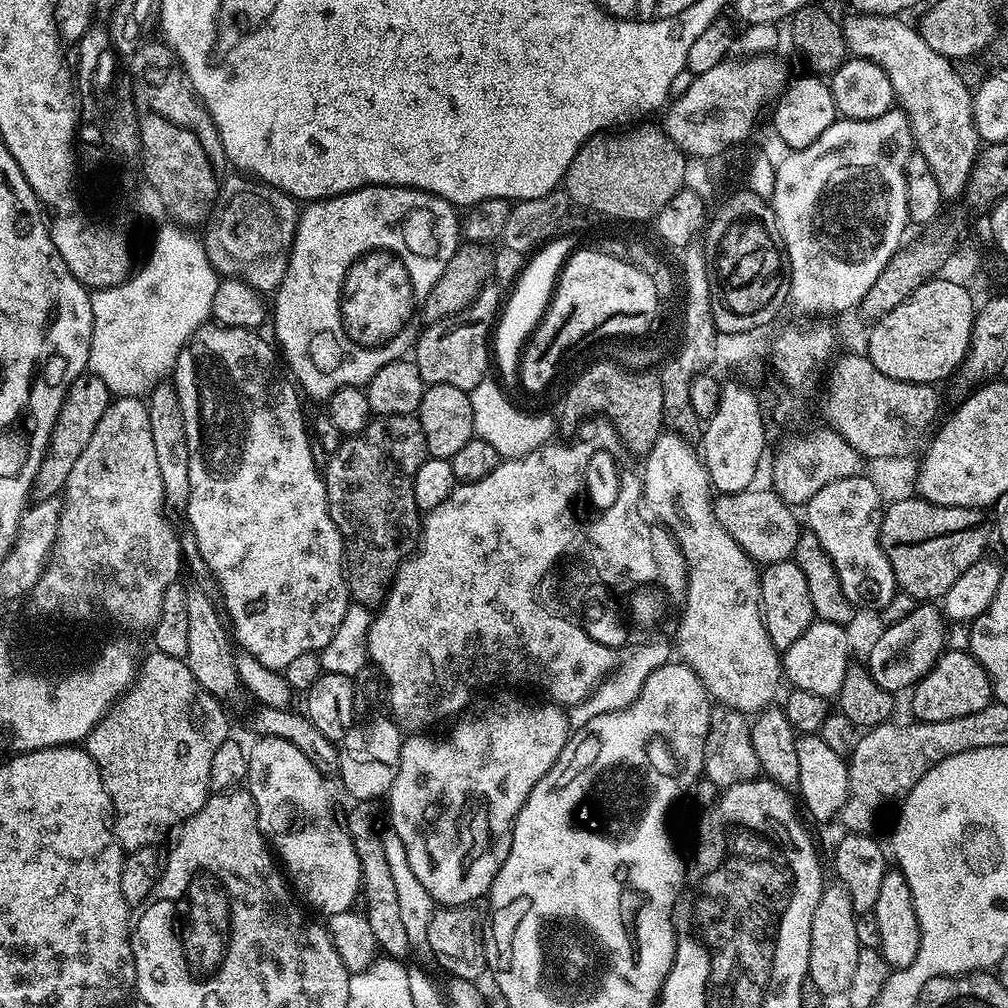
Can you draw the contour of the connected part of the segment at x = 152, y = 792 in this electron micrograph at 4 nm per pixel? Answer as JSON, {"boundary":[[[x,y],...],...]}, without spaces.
{"boundary":[[[155,650],[149,651],[149,656],[145,658],[144,665],[138,668],[134,679],[127,692],[117,699],[116,703],[109,708],[107,714],[101,718],[97,724],[92,727],[92,733],[86,737],[86,750],[90,754],[90,758],[98,766],[100,777],[104,783],[106,794],[112,803],[112,816],[114,817],[114,831],[116,840],[120,843],[121,848],[131,850],[134,848],[150,848],[159,845],[160,839],[167,834],[168,831],[179,829],[180,825],[186,820],[193,819],[198,810],[202,810],[202,806],[208,801],[210,789],[210,762],[214,758],[214,754],[218,750],[218,746],[222,746],[224,740],[229,739],[228,732],[228,716],[224,713],[224,708],[219,699],[206,691],[199,684],[191,673],[190,666],[185,664],[184,660],[178,658],[170,658],[170,654],[162,654]]]}

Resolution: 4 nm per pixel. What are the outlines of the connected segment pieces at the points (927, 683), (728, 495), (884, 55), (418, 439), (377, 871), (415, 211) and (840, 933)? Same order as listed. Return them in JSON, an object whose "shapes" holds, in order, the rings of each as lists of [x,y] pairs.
{"shapes":[[[[963,651],[941,652],[935,666],[911,689],[912,712],[917,721],[926,724],[946,722],[946,718],[962,718],[993,703],[992,683],[986,670],[975,660],[971,651]]],[[[753,486],[741,492],[722,492],[712,501],[714,518],[738,546],[755,560],[757,565],[773,564],[789,559],[796,551],[796,537],[800,535],[801,525],[796,525],[796,516],[781,496],[767,487]]],[[[852,15],[856,16],[848,21],[845,19],[842,24],[849,53],[886,70],[886,78],[890,78],[890,86],[894,86],[899,111],[904,112],[908,119],[915,151],[930,162],[930,170],[934,170],[934,178],[938,178],[944,197],[949,201],[959,196],[961,199],[982,147],[972,118],[973,89],[964,85],[963,78],[956,73],[957,65],[938,54],[938,50],[926,46],[926,38],[922,38],[904,18],[899,15]]],[[[419,415],[411,416],[382,416],[373,419],[363,432],[358,436],[349,436],[341,443],[338,451],[331,453],[327,457],[328,469],[323,469],[324,485],[326,486],[326,494],[328,495],[328,513],[334,522],[334,526],[338,526],[340,537],[344,539],[344,575],[348,582],[348,594],[353,601],[356,600],[364,608],[372,608],[376,610],[383,605],[388,599],[388,594],[392,590],[393,584],[396,582],[396,576],[400,572],[400,567],[404,565],[404,561],[409,559],[417,551],[418,545],[422,540],[422,513],[420,508],[414,502],[414,478],[418,474],[418,470],[423,466],[425,460],[429,459],[428,447],[426,446],[426,434],[422,434],[422,426],[420,425]]],[[[357,801],[351,806],[352,808],[348,814],[348,818],[345,818],[344,820],[344,825],[348,831],[348,836],[351,838],[355,854],[358,855],[361,876],[361,895],[366,898],[367,902],[367,910],[364,915],[366,916],[368,923],[370,923],[370,930],[372,930],[374,933],[377,947],[389,959],[405,959],[404,956],[409,955],[410,946],[408,944],[408,937],[405,927],[403,927],[401,913],[399,913],[399,901],[397,901],[395,885],[390,873],[388,861],[386,859],[386,853],[384,853],[382,835],[380,833],[380,828],[377,828],[376,826],[378,822],[378,804],[375,801]]],[[[373,184],[367,188],[355,188],[353,192],[343,192],[341,196],[329,196],[326,200],[313,200],[301,211],[300,220],[296,224],[296,240],[292,243],[292,253],[288,259],[288,269],[282,278],[279,288],[275,289],[274,292],[276,308],[274,304],[274,311],[270,316],[270,324],[272,320],[273,326],[276,327],[277,341],[275,340],[275,343],[282,353],[283,363],[286,368],[286,363],[288,363],[289,369],[287,368],[287,371],[294,377],[295,383],[302,389],[305,397],[313,396],[314,399],[324,402],[327,401],[329,396],[333,396],[334,393],[343,388],[367,385],[368,381],[374,378],[374,374],[378,374],[378,370],[382,370],[382,366],[386,366],[395,360],[405,359],[413,351],[413,337],[408,334],[398,335],[400,320],[394,320],[394,310],[390,308],[392,304],[388,304],[388,290],[378,290],[376,288],[376,270],[378,270],[376,268],[376,258],[378,256],[382,258],[382,254],[390,254],[390,256],[396,258],[396,248],[394,246],[402,244],[402,248],[404,246],[406,248],[414,248],[412,254],[420,252],[420,250],[424,250],[424,252],[438,252],[438,260],[440,262],[442,260],[449,261],[462,243],[462,220],[458,212],[456,216],[456,212],[457,209],[453,205],[448,204],[434,194],[419,192],[417,188],[394,188],[390,184]]],[[[839,882],[829,883],[818,898],[818,906],[814,906],[814,922],[810,922],[808,979],[814,982],[814,986],[818,986],[826,998],[843,997],[853,981],[861,948],[856,929],[857,915],[850,896]]]]}

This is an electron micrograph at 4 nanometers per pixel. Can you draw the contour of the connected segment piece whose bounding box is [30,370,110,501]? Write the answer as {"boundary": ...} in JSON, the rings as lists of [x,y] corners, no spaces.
{"boundary":[[[87,370],[78,378],[74,378],[62,402],[62,410],[58,410],[58,418],[54,422],[48,448],[44,451],[42,466],[38,466],[38,474],[30,493],[33,501],[60,496],[63,493],[66,478],[70,478],[70,470],[74,470],[74,462],[78,462],[82,450],[86,450],[86,442],[90,442],[90,437],[94,434],[94,426],[98,426],[98,418],[102,418],[109,403],[110,393],[102,378]]]}

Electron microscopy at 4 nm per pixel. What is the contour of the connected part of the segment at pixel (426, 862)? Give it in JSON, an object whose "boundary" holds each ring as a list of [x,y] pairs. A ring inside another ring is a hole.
{"boundary":[[[508,700],[497,708],[488,704],[473,716],[461,715],[455,721],[456,729],[445,740],[420,736],[424,734],[404,736],[398,778],[394,778],[394,786],[386,797],[388,812],[392,815],[390,828],[402,840],[415,877],[437,905],[479,901],[491,889],[502,862],[506,862],[516,815],[537,782],[552,769],[570,735],[569,713],[556,702],[547,703],[523,704],[520,700]]]}

